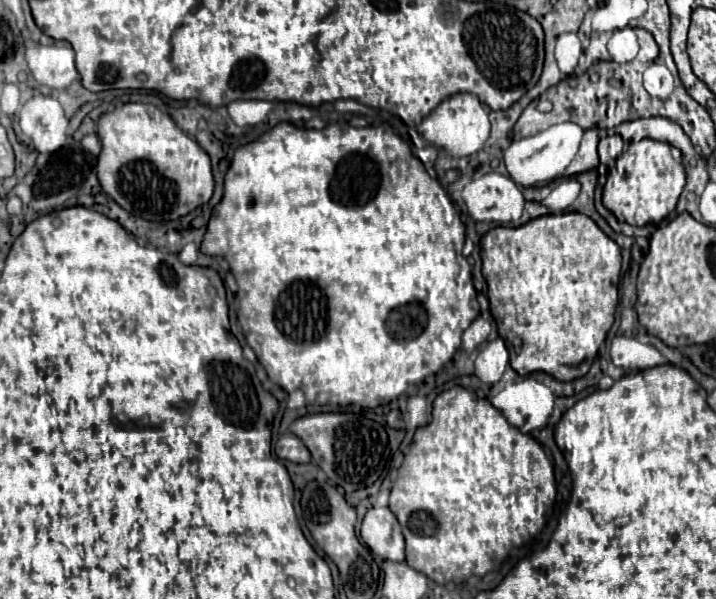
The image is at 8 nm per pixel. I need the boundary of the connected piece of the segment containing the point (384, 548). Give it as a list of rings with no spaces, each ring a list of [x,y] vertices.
[[[370,508],[362,520],[360,536],[372,554],[384,560],[404,562],[404,536],[390,508]]]

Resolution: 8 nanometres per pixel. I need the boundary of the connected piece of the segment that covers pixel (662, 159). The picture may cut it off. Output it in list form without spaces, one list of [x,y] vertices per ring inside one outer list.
[[[646,138],[630,143],[627,150],[618,156],[614,170],[608,174],[602,193],[603,205],[620,222],[624,220],[632,226],[662,222],[670,212],[674,212],[686,184],[686,172],[681,156],[680,150],[666,142]]]

